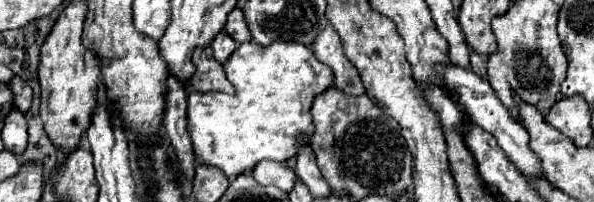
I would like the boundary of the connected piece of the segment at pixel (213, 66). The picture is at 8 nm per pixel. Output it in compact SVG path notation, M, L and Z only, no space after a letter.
M207 46L205 52L193 52L193 64L197 68L195 76L191 78L191 86L197 92L225 92L235 94L235 88L225 76L223 64L219 64Z

